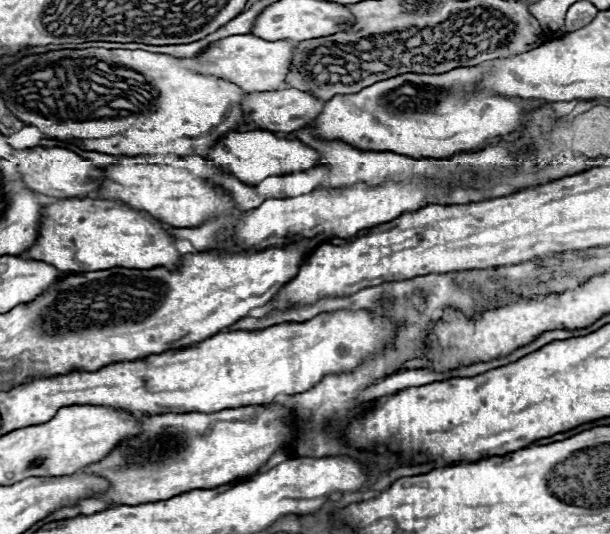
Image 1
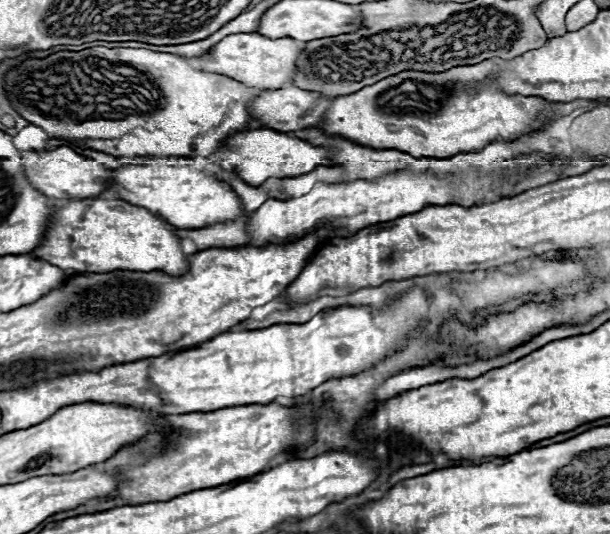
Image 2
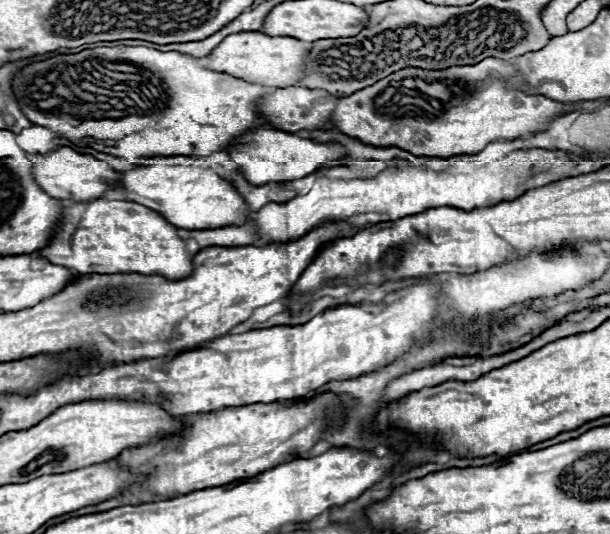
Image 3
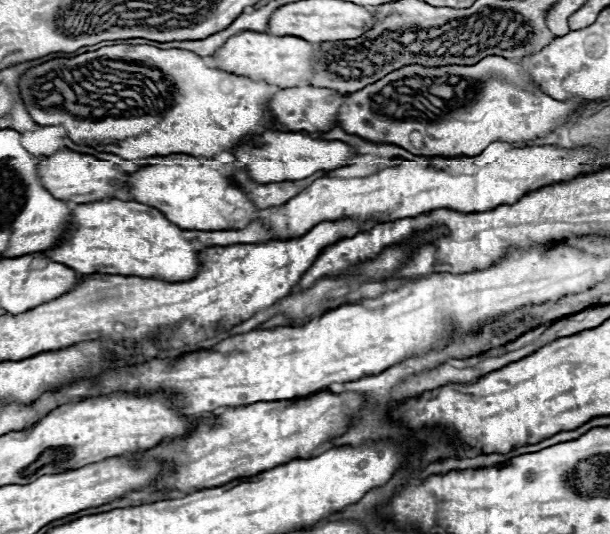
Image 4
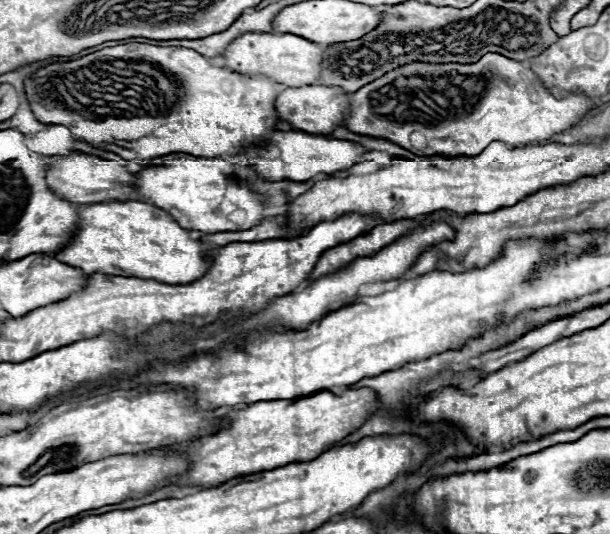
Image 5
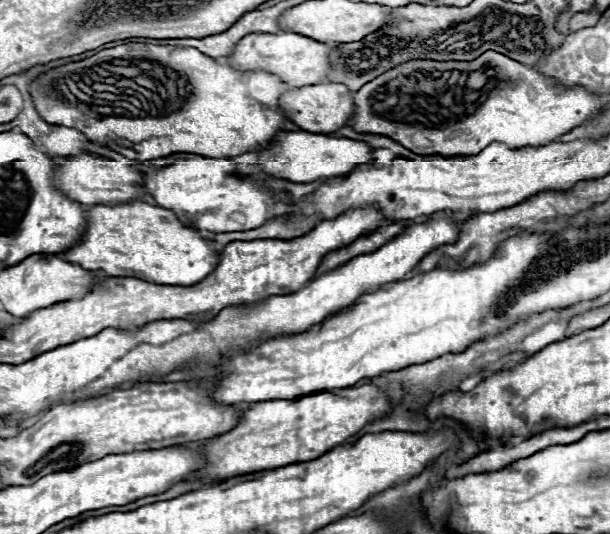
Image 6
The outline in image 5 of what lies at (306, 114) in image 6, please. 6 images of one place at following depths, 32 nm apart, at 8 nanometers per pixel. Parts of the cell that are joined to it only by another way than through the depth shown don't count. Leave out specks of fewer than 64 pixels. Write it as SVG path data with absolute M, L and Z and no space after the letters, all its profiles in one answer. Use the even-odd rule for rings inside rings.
M300 86L300 88L286 88L274 100L274 108L282 114L282 122L290 124L294 130L302 132L316 132L328 134L334 128L342 126L342 114L348 108L348 92L334 86Z

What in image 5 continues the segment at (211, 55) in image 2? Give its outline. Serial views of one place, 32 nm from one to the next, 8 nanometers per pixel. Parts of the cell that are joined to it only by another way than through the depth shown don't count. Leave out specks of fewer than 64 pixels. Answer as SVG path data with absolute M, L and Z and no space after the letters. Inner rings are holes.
M246 32L228 44L228 48L216 58L216 64L226 66L228 70L238 70L238 74L262 74L290 88L290 86L308 86L310 82L316 82L320 74L322 54L324 46L314 44L296 34Z

